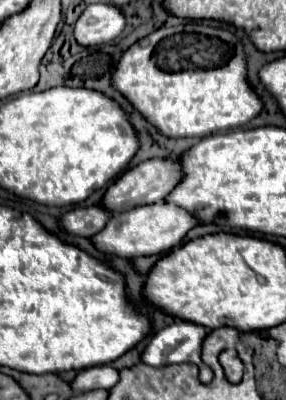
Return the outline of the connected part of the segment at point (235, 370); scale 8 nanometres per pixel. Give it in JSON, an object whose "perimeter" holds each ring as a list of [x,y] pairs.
{"perimeter":[[[223,350],[223,352],[219,354],[219,362],[221,362],[221,366],[223,366],[225,378],[227,378],[231,384],[241,382],[243,362],[237,358],[237,352],[235,352],[235,350]]]}

